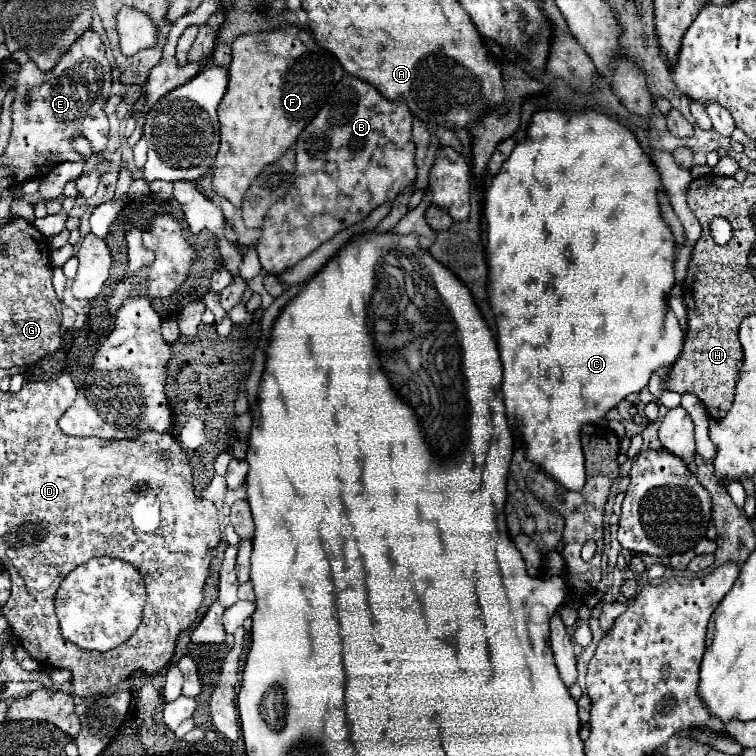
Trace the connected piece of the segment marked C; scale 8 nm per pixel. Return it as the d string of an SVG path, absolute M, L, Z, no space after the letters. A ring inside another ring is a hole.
M536 112L532 116L526 138L516 144L508 160L502 164L500 172L492 178L486 188L484 198L484 220L486 220L486 264L488 264L488 304L492 308L496 330L498 330L498 350L504 364L504 384L502 384L502 400L506 406L508 424L516 442L524 448L524 456L528 462L536 464L542 472L552 476L564 488L572 492L582 492L586 486L586 462L582 454L580 430L584 424L598 424L606 418L606 414L626 396L640 392L650 376L662 368L676 362L684 332L678 324L676 314L668 308L666 296L674 286L674 236L670 228L664 224L656 192L660 188L660 176L652 164L652 160L640 148L636 136L620 126L616 120L598 112L582 112L582 114L562 114L562 112Z

